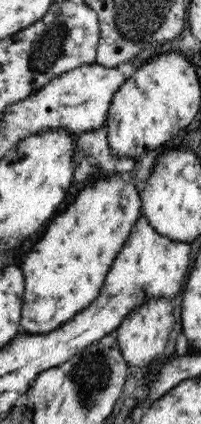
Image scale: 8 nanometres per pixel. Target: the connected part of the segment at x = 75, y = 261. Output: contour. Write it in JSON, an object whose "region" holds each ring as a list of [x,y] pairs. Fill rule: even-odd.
{"region":[[[117,173],[89,181],[67,212],[49,224],[43,240],[39,240],[23,258],[21,270],[25,274],[25,296],[21,331],[35,336],[47,334],[95,302],[115,256],[123,248],[139,217],[140,193],[129,182],[129,176],[123,180]]]}

